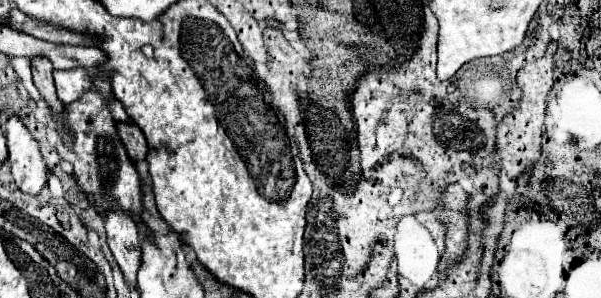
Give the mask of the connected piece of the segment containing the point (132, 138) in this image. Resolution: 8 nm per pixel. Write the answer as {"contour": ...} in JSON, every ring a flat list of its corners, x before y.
{"contour":[[117,123,117,131,119,131,119,137,123,139,123,145,129,157,133,161,145,161,149,153,149,145,145,141,143,131,137,125,125,125,125,123]]}

